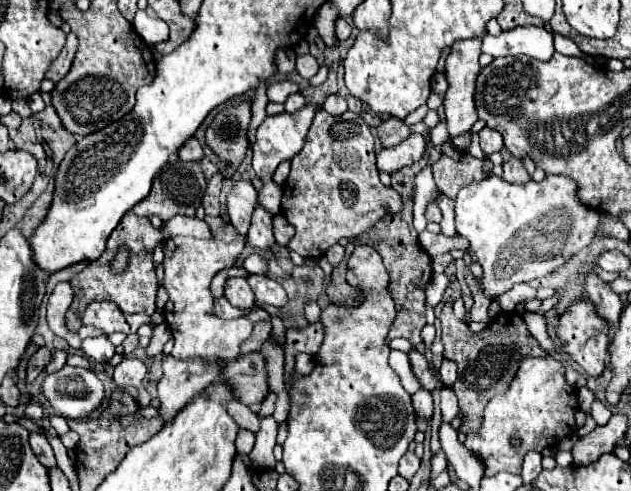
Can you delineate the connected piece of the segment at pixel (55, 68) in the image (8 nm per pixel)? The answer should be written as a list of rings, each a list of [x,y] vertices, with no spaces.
[[[70,33],[68,39],[66,39],[64,49],[62,49],[60,55],[54,59],[54,63],[50,63],[48,73],[46,73],[46,79],[50,79],[52,83],[58,83],[58,81],[70,71],[70,65],[72,65],[72,61],[74,61],[74,53],[76,53],[76,47],[78,47],[78,39],[76,39],[74,33]]]

